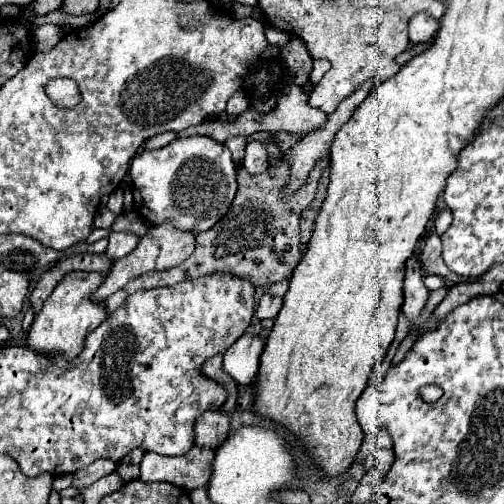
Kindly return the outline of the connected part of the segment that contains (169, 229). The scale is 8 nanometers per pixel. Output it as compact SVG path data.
M169 223L167 225L159 225L159 227L151 227L139 239L137 247L129 255L117 259L113 263L113 267L105 275L101 287L91 295L91 301L97 301L97 303L105 301L111 293L117 293L119 289L123 289L123 285L127 285L127 281L131 281L131 279L135 279L135 277L139 277L139 275L143 275L147 271L167 271L167 269L173 269L175 265L183 263L193 253L193 249L195 249L195 235L193 233L179 231L173 225L169 225Z

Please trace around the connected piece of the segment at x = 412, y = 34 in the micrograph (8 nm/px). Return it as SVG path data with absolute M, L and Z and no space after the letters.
M419 13L409 21L409 41L413 45L427 43L437 33L439 21L433 19L429 13Z

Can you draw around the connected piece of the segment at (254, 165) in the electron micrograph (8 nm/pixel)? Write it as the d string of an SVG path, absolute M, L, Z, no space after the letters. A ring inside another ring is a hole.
M253 141L253 143L247 145L243 167L249 173L263 173L267 169L267 151L261 145L261 141Z

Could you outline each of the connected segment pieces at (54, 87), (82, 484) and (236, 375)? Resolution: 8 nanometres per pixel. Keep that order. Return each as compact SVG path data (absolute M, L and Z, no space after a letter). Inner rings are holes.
M51 79L45 85L45 93L59 109L73 109L79 103L79 87L71 79Z
M97 459L95 463L87 465L85 469L79 469L75 475L73 475L73 485L75 489L85 489L87 485L93 485L95 481L99 481L101 477L109 475L115 471L115 463L109 461L109 459Z
M241 335L223 355L223 371L237 383L249 385L257 377L263 341L257 335Z

